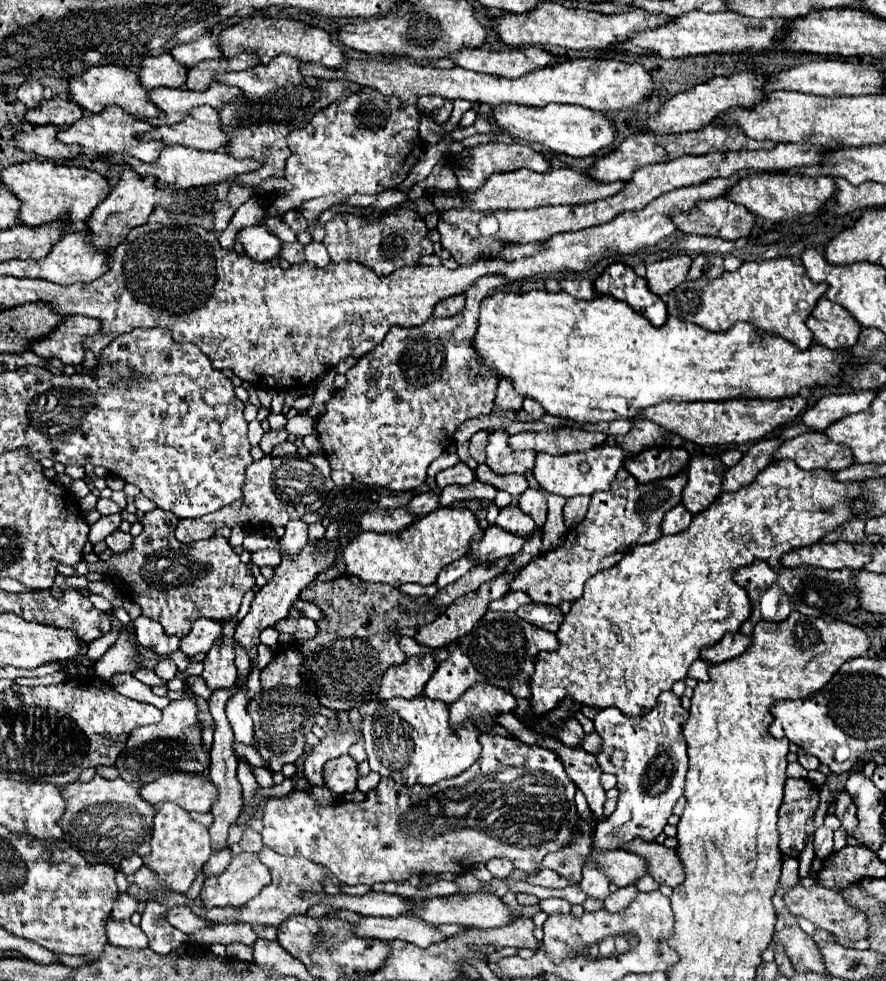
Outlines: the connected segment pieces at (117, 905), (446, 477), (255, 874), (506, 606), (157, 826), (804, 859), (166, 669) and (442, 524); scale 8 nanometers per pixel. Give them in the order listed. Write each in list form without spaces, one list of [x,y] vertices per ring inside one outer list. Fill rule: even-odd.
[[[120,894],[114,902],[114,908],[112,908],[112,918],[114,920],[126,920],[130,918],[134,912],[136,912],[136,906],[138,906],[138,900],[134,896],[128,896],[128,894]]]
[[[458,462],[456,466],[446,468],[446,470],[436,474],[436,484],[440,488],[446,488],[450,484],[470,484],[472,480],[474,480],[474,470],[462,462]]]
[[[234,854],[230,866],[212,878],[206,878],[200,900],[206,908],[214,906],[242,906],[260,894],[270,882],[268,868],[256,854]]]
[[[508,592],[502,598],[490,602],[488,608],[494,610],[494,612],[516,612],[520,606],[524,606],[528,602],[530,602],[528,594],[524,594],[524,592]]]
[[[164,802],[158,808],[154,816],[154,830],[152,830],[150,844],[152,844],[152,852],[142,858],[144,866],[148,866],[156,874],[160,886],[182,894],[192,886],[192,882],[196,880],[196,874],[202,870],[202,866],[212,854],[208,828],[194,822],[184,808],[172,802]]]
[[[808,842],[805,849],[798,856],[799,878],[805,878],[810,875],[812,862],[815,857],[813,842]]]
[[[164,658],[164,660],[158,662],[158,666],[154,668],[154,672],[156,672],[160,678],[164,678],[164,680],[172,680],[172,678],[178,674],[178,668],[176,668],[174,660]]]
[[[440,506],[434,512],[416,518],[412,526],[396,534],[360,534],[342,550],[342,558],[346,564],[346,574],[358,576],[368,582],[386,582],[390,586],[414,582],[420,586],[428,586],[436,582],[436,576],[442,568],[466,556],[472,540],[480,540],[482,536],[484,532],[480,530],[476,516],[468,508]]]

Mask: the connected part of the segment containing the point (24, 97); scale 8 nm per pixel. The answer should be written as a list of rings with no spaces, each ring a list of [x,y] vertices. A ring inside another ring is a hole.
[[[36,80],[24,82],[24,84],[18,88],[16,96],[18,96],[18,100],[20,100],[26,108],[36,108],[36,106],[40,106],[40,102],[44,100],[44,96],[42,96],[42,86],[40,86]]]

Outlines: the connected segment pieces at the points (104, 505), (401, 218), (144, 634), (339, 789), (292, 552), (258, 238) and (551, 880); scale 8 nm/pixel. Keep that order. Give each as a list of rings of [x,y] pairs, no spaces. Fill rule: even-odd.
[[[98,498],[96,510],[98,510],[102,516],[108,516],[108,514],[116,514],[116,512],[120,512],[122,508],[120,508],[116,502],[112,502],[110,498]]]
[[[402,204],[394,212],[384,214],[378,222],[366,222],[364,218],[354,214],[338,214],[326,224],[324,246],[328,248],[332,262],[354,260],[372,268],[378,276],[392,274],[402,266],[416,266],[416,260],[422,254],[432,254],[428,228],[410,204]]]
[[[140,616],[134,620],[134,628],[136,628],[138,644],[156,652],[158,656],[166,656],[166,654],[172,654],[174,650],[178,650],[180,640],[176,636],[166,636],[162,626],[156,624],[156,620]]]
[[[348,754],[328,760],[324,766],[324,782],[334,794],[354,792],[358,782],[358,762]]]
[[[302,520],[288,522],[286,534],[280,538],[278,544],[282,554],[288,554],[290,558],[294,558],[308,544],[308,524],[304,524]]]
[[[256,224],[238,232],[238,240],[242,242],[246,254],[256,262],[268,262],[280,256],[282,242],[274,236],[266,224]]]
[[[548,868],[540,870],[540,872],[534,874],[532,878],[528,876],[526,882],[536,884],[536,886],[546,886],[546,888],[566,888],[566,886],[574,886],[574,884],[576,884],[576,882],[568,882],[568,878],[556,874],[554,870],[548,870]]]

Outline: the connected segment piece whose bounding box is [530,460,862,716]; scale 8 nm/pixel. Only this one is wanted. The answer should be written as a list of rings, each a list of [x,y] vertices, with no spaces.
[[[780,460],[780,462],[772,462],[766,466],[766,470],[762,470],[756,480],[746,486],[744,490],[738,490],[738,492],[732,492],[732,494],[720,494],[718,498],[722,500],[714,500],[712,506],[708,506],[704,512],[696,514],[692,518],[692,524],[688,526],[688,530],[680,532],[680,534],[674,534],[674,536],[662,536],[658,538],[656,542],[652,544],[644,544],[644,546],[636,546],[632,548],[616,566],[612,568],[606,568],[606,570],[600,570],[600,574],[594,574],[586,586],[584,586],[584,594],[582,598],[578,598],[570,612],[564,616],[564,622],[560,626],[560,630],[556,632],[558,636],[558,650],[556,652],[540,652],[538,654],[538,660],[534,662],[536,670],[530,678],[530,690],[532,690],[532,710],[536,716],[542,716],[546,712],[550,712],[554,706],[558,706],[566,696],[572,696],[576,702],[580,704],[588,704],[588,706],[594,706],[594,708],[608,708],[608,706],[616,706],[620,708],[624,714],[628,716],[642,716],[646,714],[648,710],[652,710],[656,706],[656,698],[670,690],[674,682],[678,680],[684,680],[688,676],[688,668],[690,664],[700,658],[700,650],[702,648],[708,648],[716,642],[720,642],[720,638],[726,634],[726,632],[736,632],[742,622],[750,616],[752,612],[752,606],[750,606],[750,600],[748,600],[748,594],[744,588],[740,588],[736,582],[734,582],[734,574],[738,568],[742,566],[750,566],[752,562],[756,560],[765,561],[775,572],[779,572],[783,567],[780,558],[784,552],[790,552],[792,548],[802,548],[802,546],[808,546],[808,544],[816,544],[820,538],[824,538],[824,534],[832,532],[836,526],[844,524],[846,520],[850,520],[854,516],[852,512],[852,500],[856,496],[860,496],[860,486],[858,482],[836,482],[834,480],[834,472],[828,472],[828,470],[802,470],[796,466],[796,462],[792,460]]]

